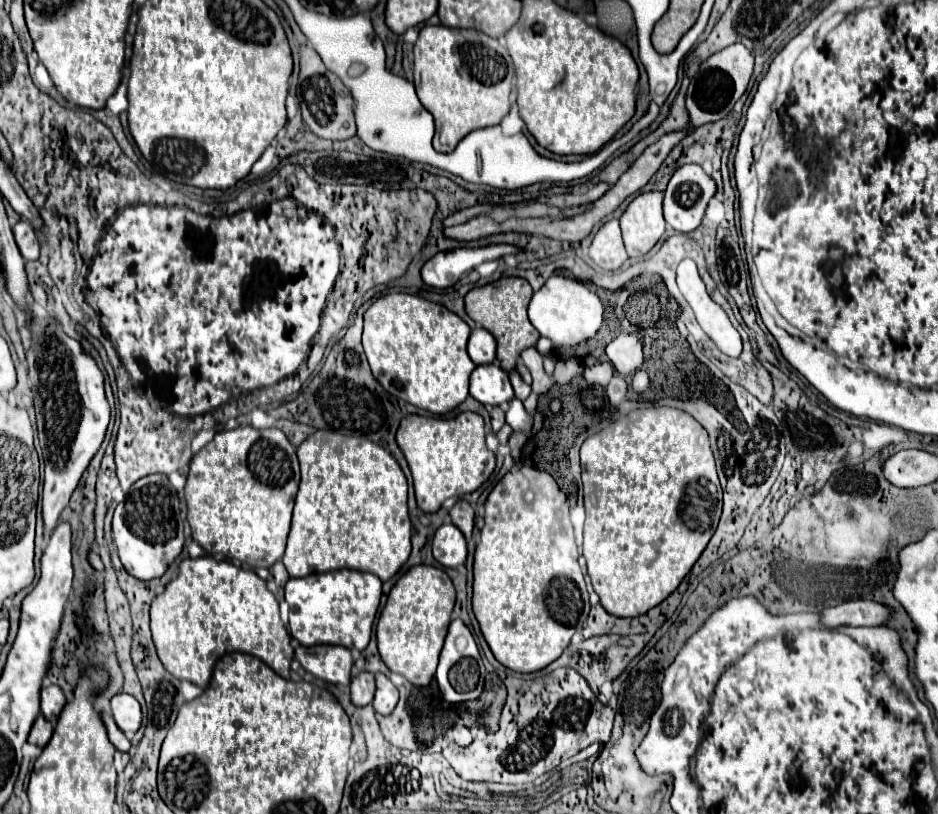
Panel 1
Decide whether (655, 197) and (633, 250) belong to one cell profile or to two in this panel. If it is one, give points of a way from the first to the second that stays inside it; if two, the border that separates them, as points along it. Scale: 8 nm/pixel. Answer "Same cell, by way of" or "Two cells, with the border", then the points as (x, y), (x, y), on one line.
Same cell, by way of (640, 215)

